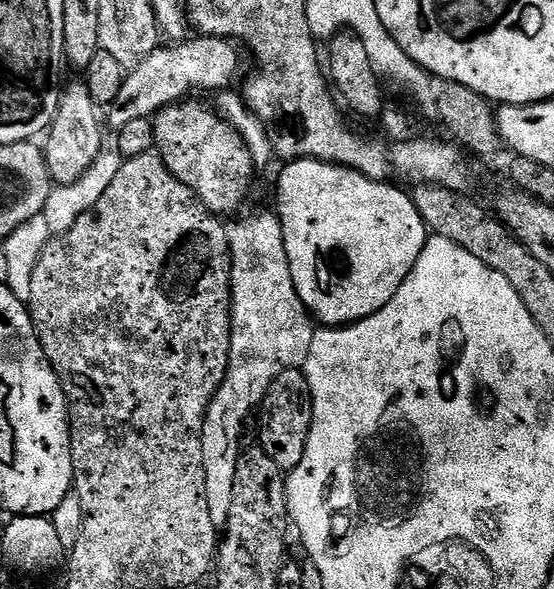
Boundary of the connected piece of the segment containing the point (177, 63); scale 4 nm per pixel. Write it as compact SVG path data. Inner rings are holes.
M202 36L193 40L175 43L173 46L159 46L148 54L144 62L127 71L126 80L120 86L114 103L109 105L111 129L123 128L135 118L149 120L157 116L161 108L179 103L189 97L193 88L204 88L208 92L226 90L238 76L238 52L233 43L225 38Z

